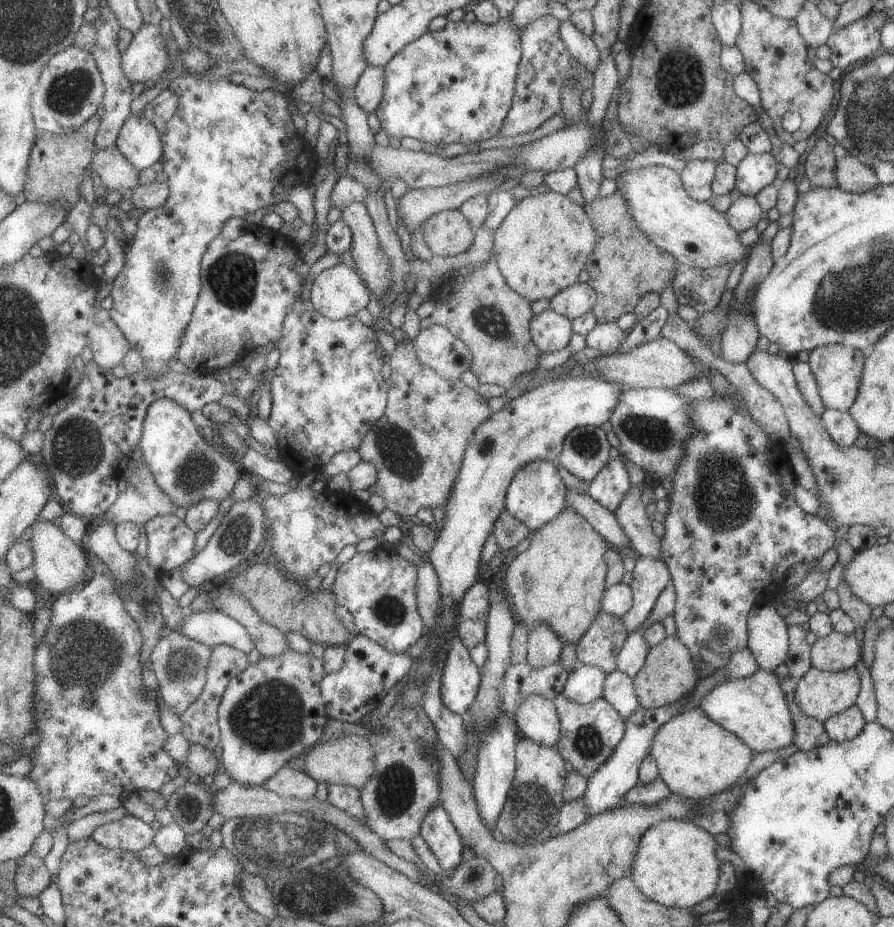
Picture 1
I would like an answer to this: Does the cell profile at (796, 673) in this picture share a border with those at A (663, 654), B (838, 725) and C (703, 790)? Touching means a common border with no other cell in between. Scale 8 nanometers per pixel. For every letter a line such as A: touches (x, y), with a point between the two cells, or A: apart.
A: apart
B: apart
C: apart

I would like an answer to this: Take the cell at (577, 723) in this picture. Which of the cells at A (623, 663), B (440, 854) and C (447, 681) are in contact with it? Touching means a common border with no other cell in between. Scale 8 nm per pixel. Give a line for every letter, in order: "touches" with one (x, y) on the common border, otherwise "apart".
A: apart
B: apart
C: apart

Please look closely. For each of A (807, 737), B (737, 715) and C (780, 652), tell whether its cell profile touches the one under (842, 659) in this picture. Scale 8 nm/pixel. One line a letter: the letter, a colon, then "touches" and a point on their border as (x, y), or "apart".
A: apart
B: apart
C: apart

